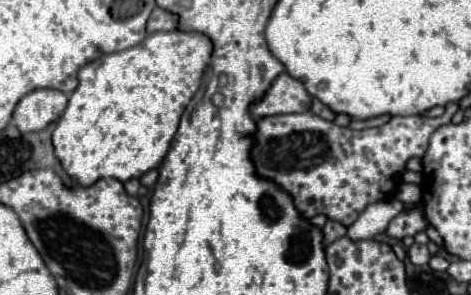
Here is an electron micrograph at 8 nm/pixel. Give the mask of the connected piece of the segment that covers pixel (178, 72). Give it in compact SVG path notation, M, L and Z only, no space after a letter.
M172 30L172 32L154 32L154 34L148 34L144 38L142 44L134 46L134 48L128 48L128 50L122 50L122 52L112 52L112 54L102 54L100 58L96 58L94 62L86 64L80 72L78 72L78 88L72 92L70 100L68 100L68 106L62 114L62 118L58 120L56 124L56 130L52 134L52 144L54 144L54 150L56 150L56 156L58 160L62 162L64 170L82 186L90 186L94 184L98 178L116 178L120 182L126 182L130 178L140 178L142 174L146 174L148 170L152 168L158 168L170 148L170 142L180 126L180 118L186 110L186 106L190 104L192 96L196 94L198 86L200 86L200 78L202 78L202 72L204 68L208 66L210 62L210 56L212 56L212 40L206 36L206 34L200 34L200 32L182 32L182 30Z

